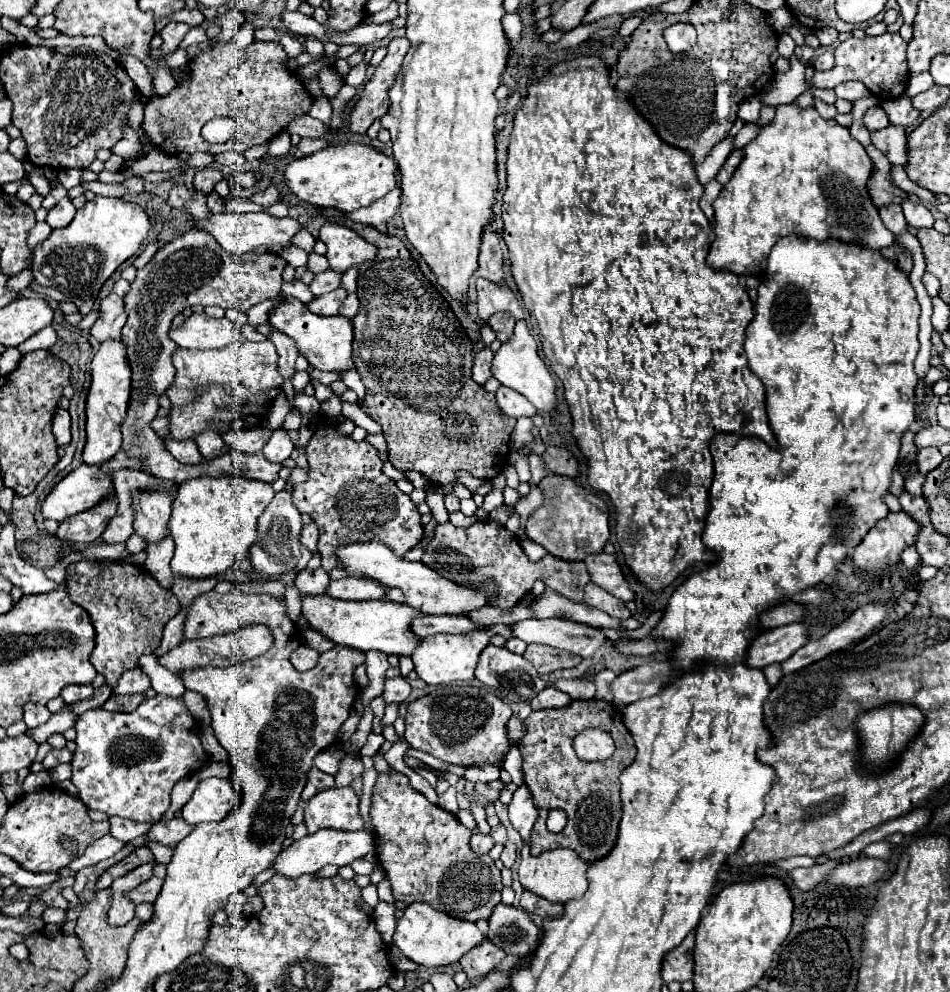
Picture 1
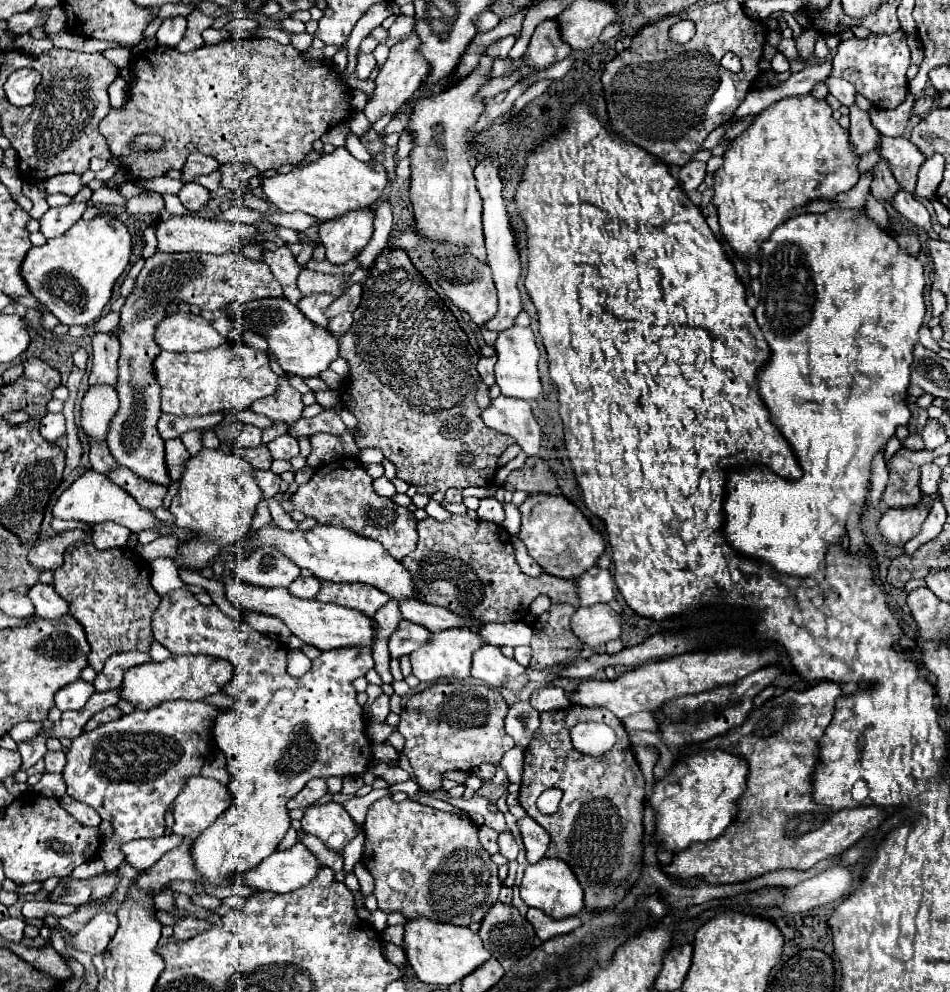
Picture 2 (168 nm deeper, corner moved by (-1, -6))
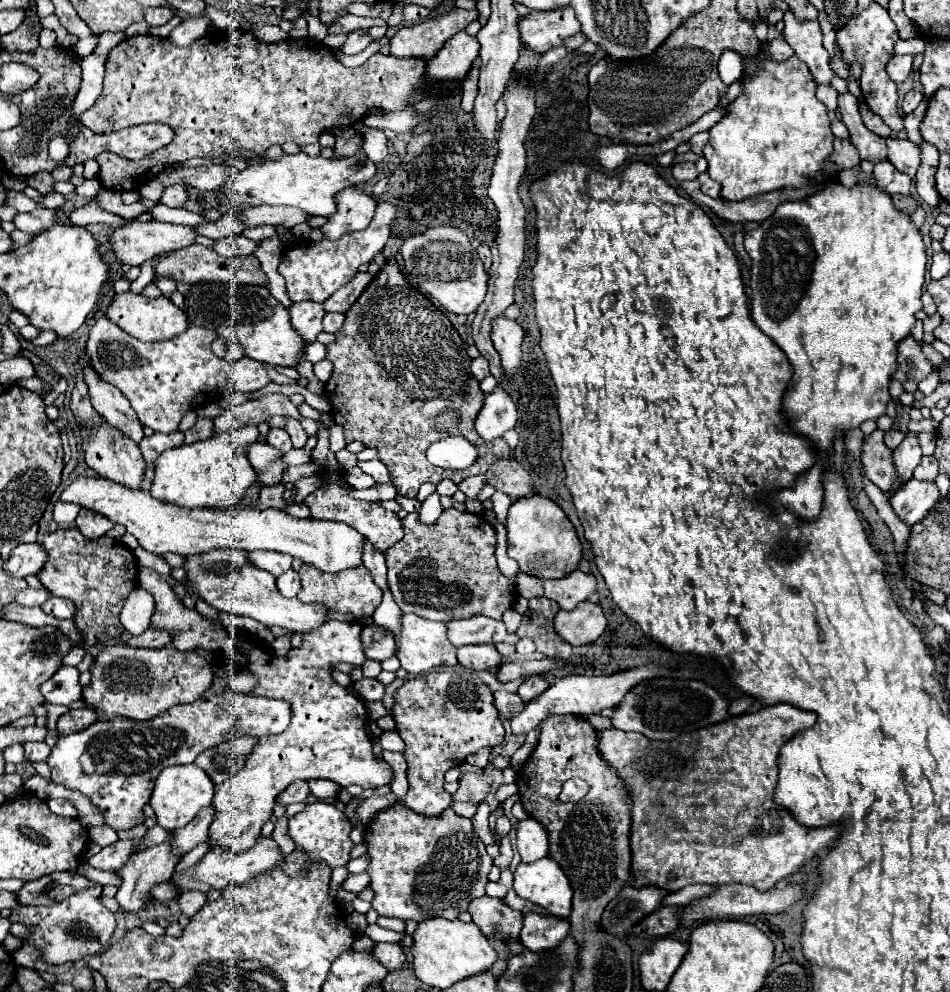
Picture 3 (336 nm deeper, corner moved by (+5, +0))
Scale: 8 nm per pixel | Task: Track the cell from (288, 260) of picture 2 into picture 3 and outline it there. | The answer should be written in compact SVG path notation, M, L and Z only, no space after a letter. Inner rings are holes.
M240 234L240 236L228 236L228 238L222 238L222 240L218 240L218 242L214 244L214 250L216 250L218 254L224 254L226 258L254 254L258 248L260 248L260 242L248 240L248 238L244 238L242 234Z

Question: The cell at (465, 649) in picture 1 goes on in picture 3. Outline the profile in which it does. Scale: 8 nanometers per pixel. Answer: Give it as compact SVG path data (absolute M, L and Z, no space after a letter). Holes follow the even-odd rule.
M404 614L402 616L402 632L400 632L400 638L398 638L396 656L400 658L402 668L408 670L414 676L428 672L432 668L438 668L438 666L456 666L458 664L456 648L452 646L452 642L448 642L446 624L420 618L416 614Z

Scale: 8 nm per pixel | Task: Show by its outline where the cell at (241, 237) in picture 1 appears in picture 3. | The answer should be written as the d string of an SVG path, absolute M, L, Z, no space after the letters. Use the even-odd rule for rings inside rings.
M132 220L130 224L114 230L114 234L110 236L110 242L112 242L112 250L116 252L116 256L124 264L142 266L146 260L150 260L150 258L154 258L158 254L192 246L196 242L196 238L198 238L198 234L196 234L196 230L192 226L168 224L168 222L156 222L156 220L150 220L150 222L142 222L140 224L136 220Z

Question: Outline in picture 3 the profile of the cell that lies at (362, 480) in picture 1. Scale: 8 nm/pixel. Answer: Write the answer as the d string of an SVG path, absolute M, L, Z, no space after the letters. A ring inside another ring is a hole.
M326 468L322 472L324 484L312 492L310 496L306 496L304 504L310 508L312 518L318 520L336 520L336 522L346 522L348 526L356 528L372 546L376 546L380 552L386 552L390 546L394 546L396 542L400 542L404 538L404 528L402 528L402 520L398 518L398 514L388 512L386 508L382 508L378 502L368 502L368 500L356 500L350 496L350 486L346 484L346 476L344 470L332 470Z

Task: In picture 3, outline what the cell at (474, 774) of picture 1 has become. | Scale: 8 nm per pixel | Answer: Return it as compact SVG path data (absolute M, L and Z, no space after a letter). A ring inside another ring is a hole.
M478 750L476 754L472 754L472 756L468 756L466 758L466 762L470 762L470 764L474 764L474 766L480 766L480 768L484 768L486 764L488 764L488 760L490 760L490 752L492 750Z

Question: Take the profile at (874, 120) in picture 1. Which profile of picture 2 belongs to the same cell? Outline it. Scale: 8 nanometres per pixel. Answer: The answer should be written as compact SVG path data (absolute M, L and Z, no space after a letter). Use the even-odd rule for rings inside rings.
M856 104L850 106L850 144L854 146L854 152L858 156L870 152L876 148L880 136L876 132L876 128L870 124L870 118L868 118L868 112L860 110Z

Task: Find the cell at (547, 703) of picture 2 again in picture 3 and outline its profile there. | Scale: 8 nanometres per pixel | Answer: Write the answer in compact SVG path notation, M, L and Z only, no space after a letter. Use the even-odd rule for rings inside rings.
M528 676L524 682L522 682L522 686L518 688L518 696L522 698L522 700L526 700L526 702L530 702L530 698L536 698L536 696L540 696L544 690L548 690L548 680L544 678L544 676Z

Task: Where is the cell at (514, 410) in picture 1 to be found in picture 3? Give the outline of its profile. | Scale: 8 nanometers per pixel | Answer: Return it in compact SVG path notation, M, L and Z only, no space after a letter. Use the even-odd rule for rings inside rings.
M496 386L494 392L484 398L484 406L476 416L476 432L486 442L490 442L501 437L506 431L514 429L517 419L518 411L514 406L514 400L504 392L502 386ZM488 420L494 424L488 424Z

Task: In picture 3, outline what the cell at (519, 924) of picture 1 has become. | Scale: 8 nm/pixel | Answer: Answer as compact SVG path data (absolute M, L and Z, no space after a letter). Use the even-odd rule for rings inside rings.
M480 896L470 902L468 912L472 914L474 924L490 942L506 942L510 938L520 938L522 914L518 910L512 910L504 900Z

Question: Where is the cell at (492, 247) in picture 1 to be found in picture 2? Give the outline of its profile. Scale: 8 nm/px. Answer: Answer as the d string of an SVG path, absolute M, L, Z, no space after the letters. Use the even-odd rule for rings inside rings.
M486 156L484 160L480 160L474 168L474 178L476 178L476 188L482 196L482 222L484 222L484 236L486 236L486 250L488 250L488 266L492 268L494 274L494 284L498 290L498 312L492 320L486 322L486 326L494 332L506 330L514 324L514 318L518 316L518 312L522 310L520 304L520 294L518 294L518 278L520 278L520 260L518 260L518 252L516 252L516 244L514 244L514 236L510 232L510 224L508 224L508 212L504 206L504 198L502 198L502 178L500 174L500 162L492 156Z

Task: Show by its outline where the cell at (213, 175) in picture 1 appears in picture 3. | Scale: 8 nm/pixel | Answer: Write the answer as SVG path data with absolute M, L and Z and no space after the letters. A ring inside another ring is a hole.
M168 186L164 196L160 198L160 202L170 208L180 208L184 206L186 200L188 200L188 190L184 186Z

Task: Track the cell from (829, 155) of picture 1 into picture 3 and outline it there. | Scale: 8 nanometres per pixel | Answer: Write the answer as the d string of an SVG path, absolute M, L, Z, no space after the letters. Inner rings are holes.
M758 52L754 58L746 58L744 70L744 94L738 96L730 106L728 114L710 130L710 140L704 146L704 158L708 160L708 174L716 180L722 190L720 198L728 202L742 202L746 198L768 194L780 188L800 188L808 184L828 182L834 178L826 172L826 164L830 162L834 134L830 130L828 110L816 98L816 82L804 62L796 56L778 64L774 60L766 60L758 64L764 54Z

